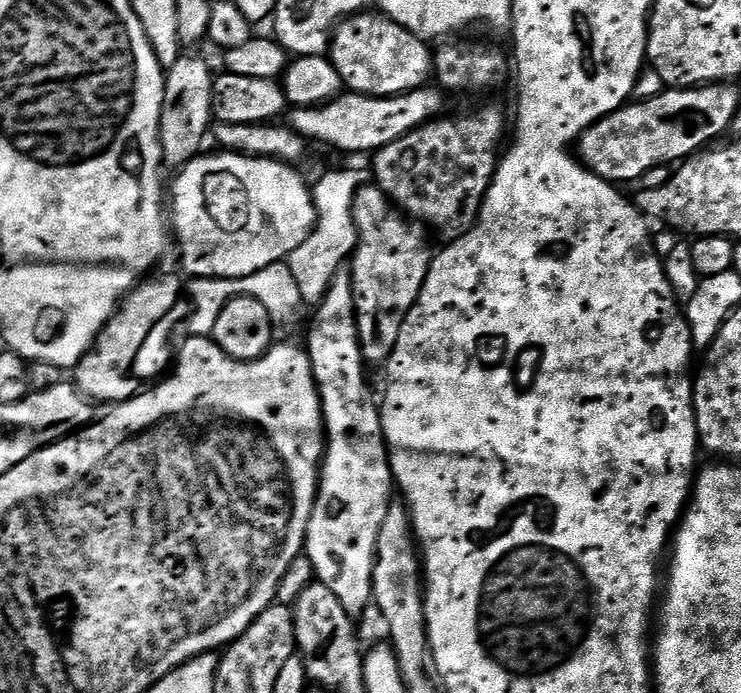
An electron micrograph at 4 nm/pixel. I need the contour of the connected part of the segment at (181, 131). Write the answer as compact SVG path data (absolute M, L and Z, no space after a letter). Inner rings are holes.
M182 54L164 78L164 109L160 119L160 150L165 165L183 166L201 155L204 139L210 136L214 124L214 72L200 56Z

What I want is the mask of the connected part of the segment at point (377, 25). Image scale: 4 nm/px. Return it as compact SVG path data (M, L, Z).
M361 10L341 21L330 41L330 59L345 85L368 96L397 96L425 87L434 72L433 49L391 17L368 11Z

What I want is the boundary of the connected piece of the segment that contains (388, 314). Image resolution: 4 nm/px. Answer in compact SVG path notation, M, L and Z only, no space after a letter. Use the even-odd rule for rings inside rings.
M375 183L365 184L356 193L355 221L359 240L350 264L354 269L352 289L356 295L360 349L365 365L384 366L398 342L398 334L402 334L402 322L406 322L406 314L410 314L426 282L434 252L428 249L425 229L409 219L388 193Z

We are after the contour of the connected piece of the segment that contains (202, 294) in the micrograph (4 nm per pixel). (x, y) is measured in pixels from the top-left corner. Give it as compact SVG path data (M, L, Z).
M281 262L271 264L246 278L214 278L213 276L202 276L191 281L192 283L192 317L188 320L188 336L211 337L216 321L216 313L223 310L224 306L239 296L252 296L270 314L273 325L280 328L296 328L300 324L300 315L306 311L306 305L302 293L294 280L289 265Z

